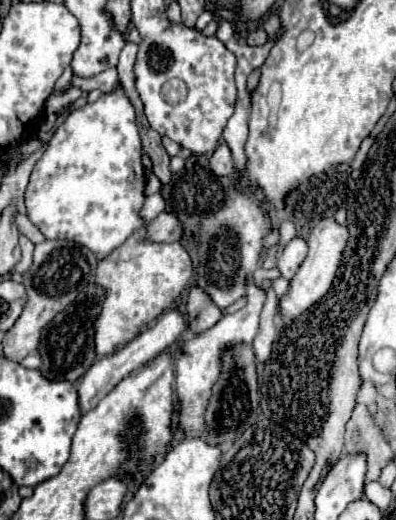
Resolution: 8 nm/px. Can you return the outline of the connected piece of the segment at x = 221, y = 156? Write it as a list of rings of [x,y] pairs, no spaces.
[[[225,142],[217,146],[217,150],[211,156],[211,170],[215,176],[231,176],[233,174],[233,158],[231,150]]]

